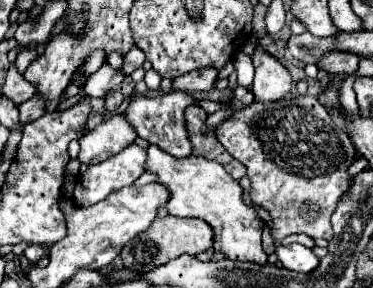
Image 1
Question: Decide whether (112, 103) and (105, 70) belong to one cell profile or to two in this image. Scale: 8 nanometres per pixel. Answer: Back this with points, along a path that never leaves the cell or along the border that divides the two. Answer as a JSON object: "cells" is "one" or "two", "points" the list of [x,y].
{"cells":"two","points":[[104,98],[113,90],[119,88]]}

